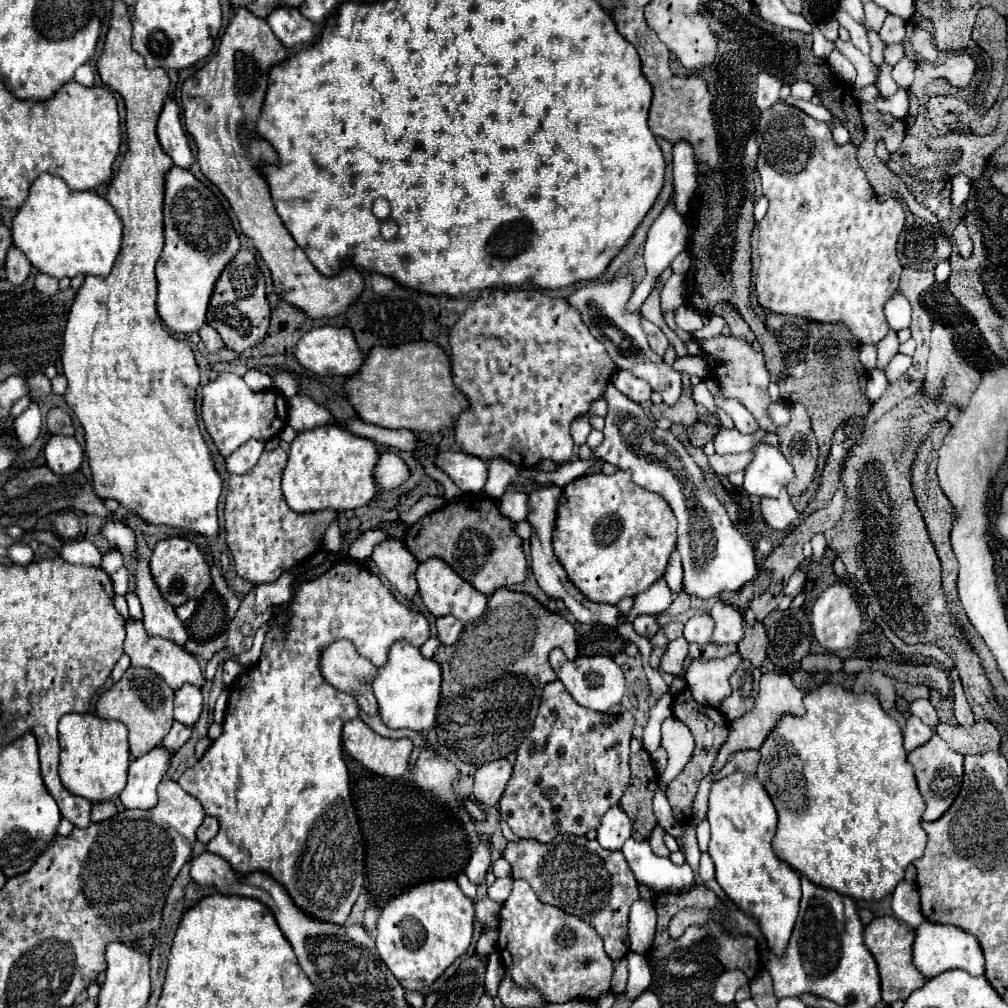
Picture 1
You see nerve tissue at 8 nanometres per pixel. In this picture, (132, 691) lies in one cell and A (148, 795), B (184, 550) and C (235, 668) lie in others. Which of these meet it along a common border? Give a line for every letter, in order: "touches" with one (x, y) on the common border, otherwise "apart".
A: touches (146, 751)
B: apart
C: apart

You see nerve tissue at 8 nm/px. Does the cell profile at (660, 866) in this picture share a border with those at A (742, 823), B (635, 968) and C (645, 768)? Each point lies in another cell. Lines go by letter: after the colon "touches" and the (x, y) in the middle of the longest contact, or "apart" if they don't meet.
A: touches (713, 863)
B: apart
C: touches (638, 839)

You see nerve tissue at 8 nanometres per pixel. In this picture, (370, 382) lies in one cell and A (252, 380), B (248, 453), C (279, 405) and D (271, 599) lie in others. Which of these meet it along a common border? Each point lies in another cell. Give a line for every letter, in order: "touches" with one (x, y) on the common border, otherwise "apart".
A: apart
B: apart
C: apart
D: apart

